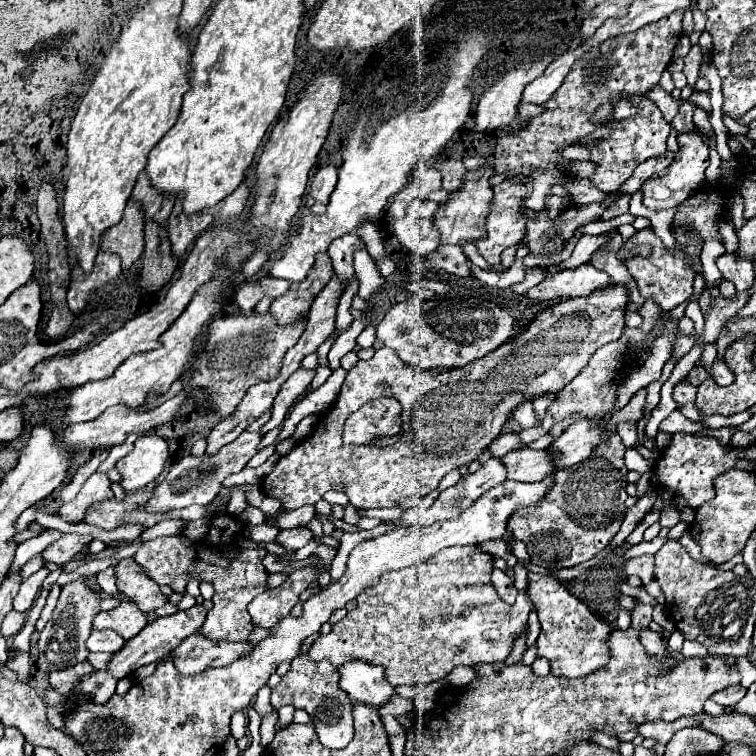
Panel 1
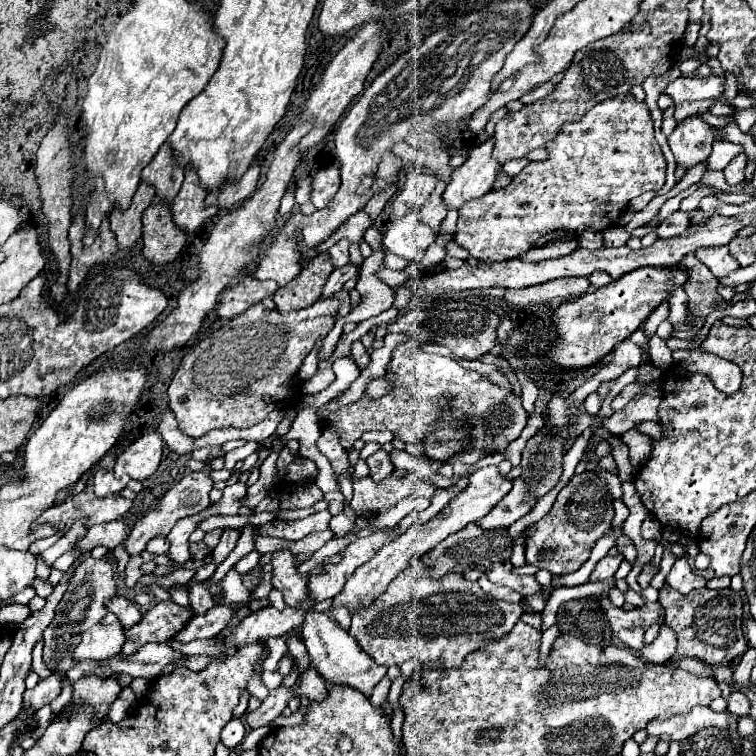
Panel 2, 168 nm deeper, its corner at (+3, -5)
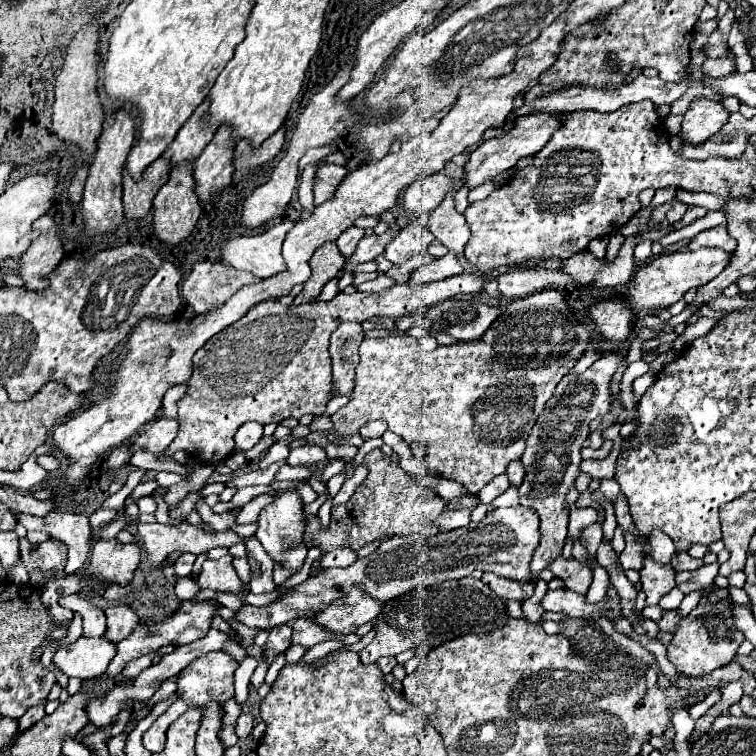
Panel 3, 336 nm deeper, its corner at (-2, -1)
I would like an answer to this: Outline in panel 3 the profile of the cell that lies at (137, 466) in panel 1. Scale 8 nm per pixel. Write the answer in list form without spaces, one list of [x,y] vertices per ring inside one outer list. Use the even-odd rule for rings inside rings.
[[[161,417],[159,421],[147,425],[147,429],[143,429],[139,433],[139,437],[131,445],[131,453],[147,451],[147,453],[151,453],[155,457],[161,457],[167,451],[167,447],[171,445],[171,441],[175,439],[177,427],[179,427],[177,419]]]

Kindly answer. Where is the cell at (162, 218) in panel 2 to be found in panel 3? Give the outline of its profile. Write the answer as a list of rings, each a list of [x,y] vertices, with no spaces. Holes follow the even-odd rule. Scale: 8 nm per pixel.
[[[181,163],[181,165],[173,167],[169,181],[157,191],[157,195],[153,199],[153,209],[155,209],[153,211],[153,231],[161,243],[179,245],[183,239],[187,239],[191,235],[191,231],[197,225],[201,207],[199,207],[197,195],[193,191],[195,181],[193,181],[191,173],[193,173],[193,163]]]

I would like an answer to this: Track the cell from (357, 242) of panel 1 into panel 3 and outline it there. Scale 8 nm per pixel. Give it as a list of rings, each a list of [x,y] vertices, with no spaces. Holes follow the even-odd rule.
[[[349,227],[347,231],[341,233],[341,237],[337,239],[337,247],[339,247],[339,251],[341,251],[341,255],[345,259],[351,257],[351,253],[355,251],[355,247],[357,247],[361,237],[363,237],[363,229],[361,227]]]

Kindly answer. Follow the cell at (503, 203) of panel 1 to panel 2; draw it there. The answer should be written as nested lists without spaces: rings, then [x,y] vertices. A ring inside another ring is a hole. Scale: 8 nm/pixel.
[[[632,93],[616,95],[592,107],[580,121],[566,123],[548,145],[548,159],[524,167],[506,189],[490,191],[478,199],[464,203],[458,213],[456,243],[482,263],[520,257],[532,247],[542,247],[558,239],[576,239],[582,231],[604,231],[618,225],[628,201],[646,193],[660,191],[666,181],[666,161],[654,137],[650,111],[644,101],[636,101]]]

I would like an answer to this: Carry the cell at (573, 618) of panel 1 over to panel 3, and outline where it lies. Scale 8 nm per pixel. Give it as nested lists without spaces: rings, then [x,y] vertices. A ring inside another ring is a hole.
[[[507,507],[507,509],[493,509],[487,513],[479,523],[469,523],[467,527],[453,529],[447,533],[437,533],[429,539],[419,539],[413,543],[405,537],[391,537],[379,545],[379,549],[363,559],[357,559],[353,565],[343,569],[325,569],[317,577],[309,577],[301,585],[289,589],[277,601],[255,607],[243,603],[239,611],[235,611],[235,621],[247,627],[261,627],[271,629],[273,625],[287,623],[297,617],[311,617],[329,607],[329,603],[337,597],[343,597],[353,585],[363,585],[363,589],[379,599],[381,603],[407,593],[415,587],[429,587],[435,583],[463,579],[471,571],[491,571],[505,579],[515,581],[533,581],[535,577],[529,571],[531,553],[539,543],[539,517],[527,507]]]

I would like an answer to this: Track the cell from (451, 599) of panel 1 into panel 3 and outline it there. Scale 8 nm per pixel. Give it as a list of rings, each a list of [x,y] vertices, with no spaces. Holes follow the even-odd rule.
[[[463,577],[459,581],[445,581],[435,587],[417,587],[399,599],[383,603],[381,613],[375,617],[375,639],[359,653],[363,663],[375,663],[379,657],[395,657],[407,649],[429,645],[437,647],[459,635],[483,635],[503,627],[509,621],[507,605],[483,581]]]

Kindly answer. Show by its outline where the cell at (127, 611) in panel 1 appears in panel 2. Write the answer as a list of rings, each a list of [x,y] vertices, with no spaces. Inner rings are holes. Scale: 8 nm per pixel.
[[[98,623],[82,633],[82,641],[72,651],[72,659],[76,663],[84,659],[102,661],[118,655],[122,643],[124,643],[124,629],[120,627],[120,623],[112,623],[112,625]]]

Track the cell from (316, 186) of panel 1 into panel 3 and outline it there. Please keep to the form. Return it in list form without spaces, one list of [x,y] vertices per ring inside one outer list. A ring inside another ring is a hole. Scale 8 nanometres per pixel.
[[[323,165],[319,167],[317,175],[315,175],[315,205],[325,203],[327,199],[335,197],[335,189],[339,187],[341,179],[347,175],[347,167],[341,165]]]

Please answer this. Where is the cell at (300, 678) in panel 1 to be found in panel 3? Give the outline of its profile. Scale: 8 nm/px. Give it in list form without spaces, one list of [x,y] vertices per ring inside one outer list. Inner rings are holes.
[[[241,713],[239,719],[237,719],[237,735],[239,735],[241,739],[247,737],[247,735],[253,731],[253,725],[255,725],[253,715],[249,715],[249,713]]]

